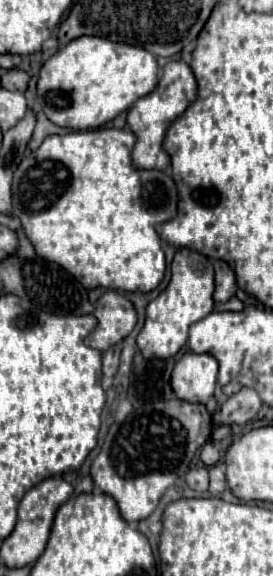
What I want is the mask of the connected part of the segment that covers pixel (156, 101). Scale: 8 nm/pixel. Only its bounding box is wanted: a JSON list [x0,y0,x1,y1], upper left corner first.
[127,60,197,170]

